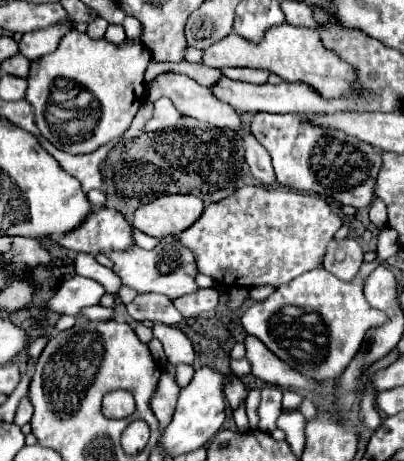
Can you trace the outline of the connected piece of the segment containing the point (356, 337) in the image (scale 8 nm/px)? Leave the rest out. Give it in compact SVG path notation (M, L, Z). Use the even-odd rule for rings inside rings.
M380 260L362 264L358 278L352 282L342 282L318 266L292 282L278 286L264 302L248 304L242 314L242 326L248 334L262 340L280 360L302 370L308 378L338 378L360 348L364 334L386 322L386 316L370 308L362 294L364 278L370 276L378 264Z

